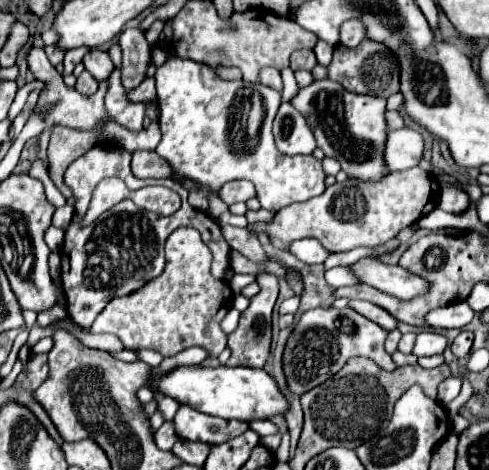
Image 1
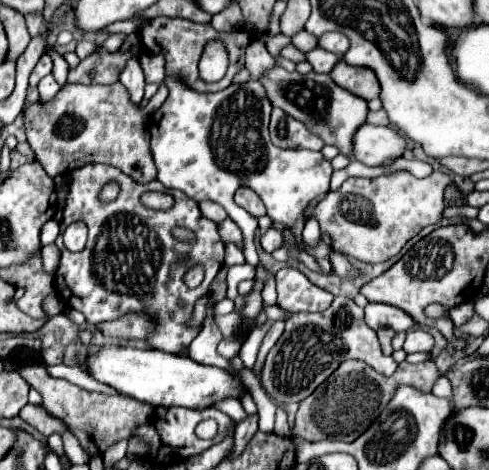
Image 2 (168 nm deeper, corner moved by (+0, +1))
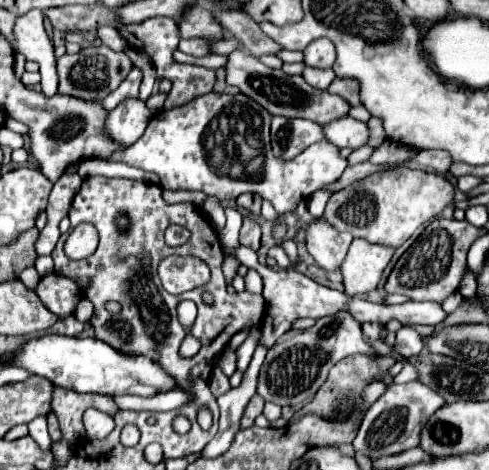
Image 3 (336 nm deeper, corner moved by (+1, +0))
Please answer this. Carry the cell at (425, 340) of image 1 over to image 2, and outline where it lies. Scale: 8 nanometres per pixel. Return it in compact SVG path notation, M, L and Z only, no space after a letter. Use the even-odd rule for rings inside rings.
M411 329L411 331L407 331L407 339L405 339L403 349L407 353L431 351L433 345L435 345L435 341L433 341L433 337L425 329Z

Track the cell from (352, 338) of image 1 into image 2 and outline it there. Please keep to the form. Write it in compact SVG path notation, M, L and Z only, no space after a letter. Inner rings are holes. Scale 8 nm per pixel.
M335 297L331 307L325 311L295 313L287 319L285 333L267 353L263 365L263 385L273 401L299 403L309 397L347 359L361 359L387 377L397 369L395 359L383 355L377 333L367 327L363 309L357 307L349 297Z

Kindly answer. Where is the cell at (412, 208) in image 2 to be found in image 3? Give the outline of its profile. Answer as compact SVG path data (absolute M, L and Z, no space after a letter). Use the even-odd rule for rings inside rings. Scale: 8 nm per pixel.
M396 166L390 170L374 172L362 182L332 194L326 204L324 218L340 232L350 232L352 236L370 240L372 244L398 248L420 224L430 222L438 212L442 212L444 206L452 204L452 200L454 188L444 176L412 170L408 166Z

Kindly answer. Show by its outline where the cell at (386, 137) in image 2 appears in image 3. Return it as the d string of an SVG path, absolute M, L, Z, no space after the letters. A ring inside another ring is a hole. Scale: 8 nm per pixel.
M342 116L330 124L324 124L322 130L324 130L324 136L338 148L344 148L344 146L360 148L360 146L366 146L368 142L368 126L350 116Z

